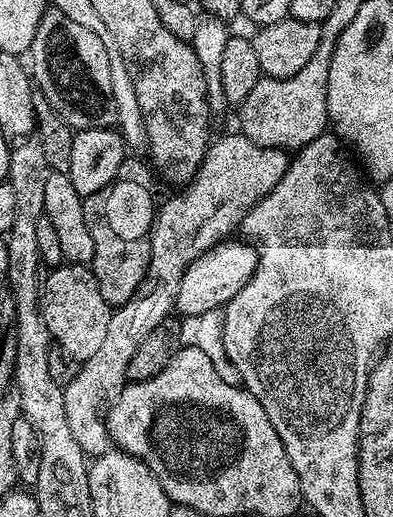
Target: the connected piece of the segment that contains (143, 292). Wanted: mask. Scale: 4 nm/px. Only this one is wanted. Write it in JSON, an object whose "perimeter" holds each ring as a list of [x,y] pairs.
{"perimeter":[[[234,130],[230,136],[221,136],[210,143],[207,154],[199,166],[199,170],[189,181],[182,196],[169,200],[165,205],[156,209],[153,218],[153,232],[149,236],[149,269],[139,286],[136,296],[132,296],[127,303],[112,309],[113,317],[107,325],[107,335],[99,346],[96,354],[91,358],[80,361],[75,378],[64,385],[65,405],[67,406],[67,426],[71,426],[71,434],[75,434],[75,442],[85,451],[86,457],[96,458],[110,451],[109,425],[107,423],[107,406],[117,399],[117,395],[126,386],[127,362],[135,355],[139,342],[159,326],[177,306],[179,282],[183,282],[183,274],[199,254],[211,250],[211,246],[221,243],[222,240],[232,237],[241,227],[243,218],[264,196],[271,194],[275,186],[279,186],[279,178],[289,168],[291,156],[286,149],[259,146],[251,142],[240,131]]]}

